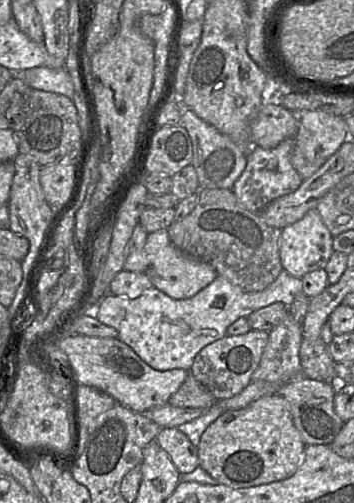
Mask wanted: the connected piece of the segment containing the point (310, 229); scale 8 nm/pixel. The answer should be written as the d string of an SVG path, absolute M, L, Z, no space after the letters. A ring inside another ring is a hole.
M316 208L310 209L304 217L281 229L279 254L281 264L291 276L302 278L307 273L324 269L333 254L333 236L324 225Z

